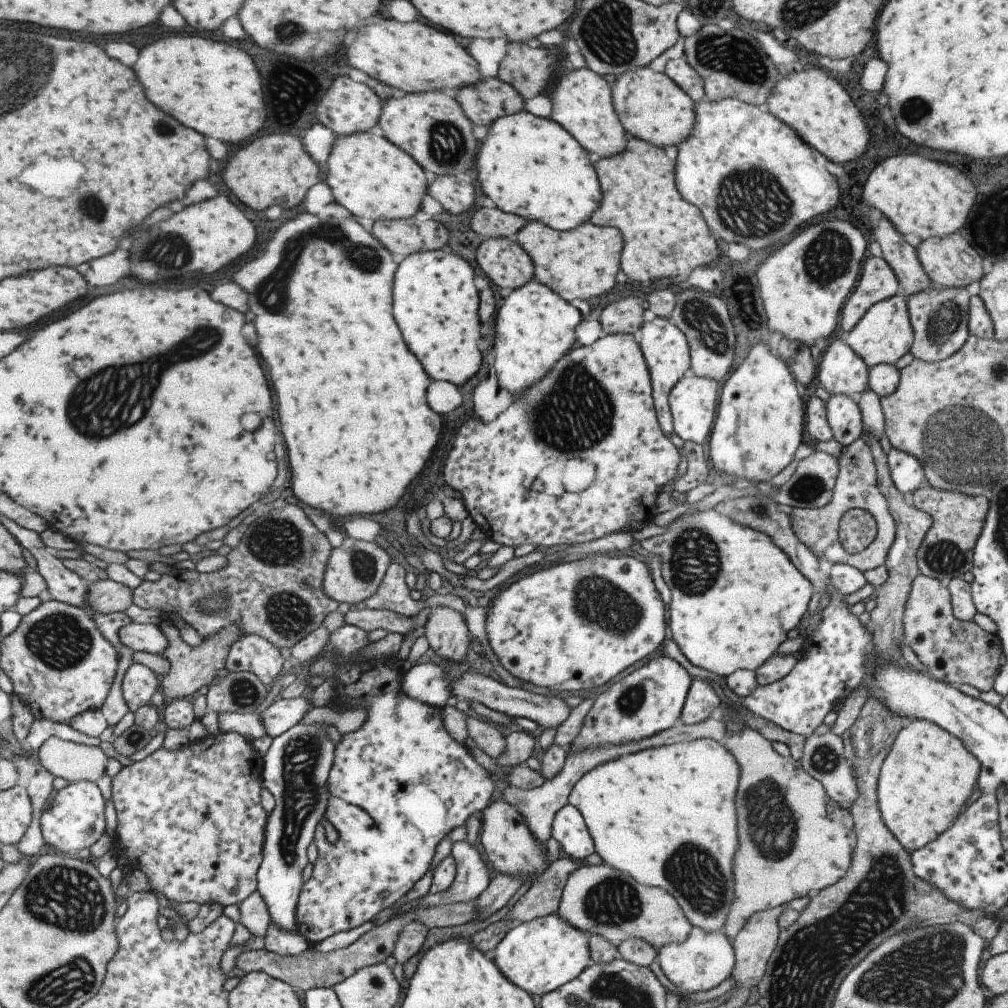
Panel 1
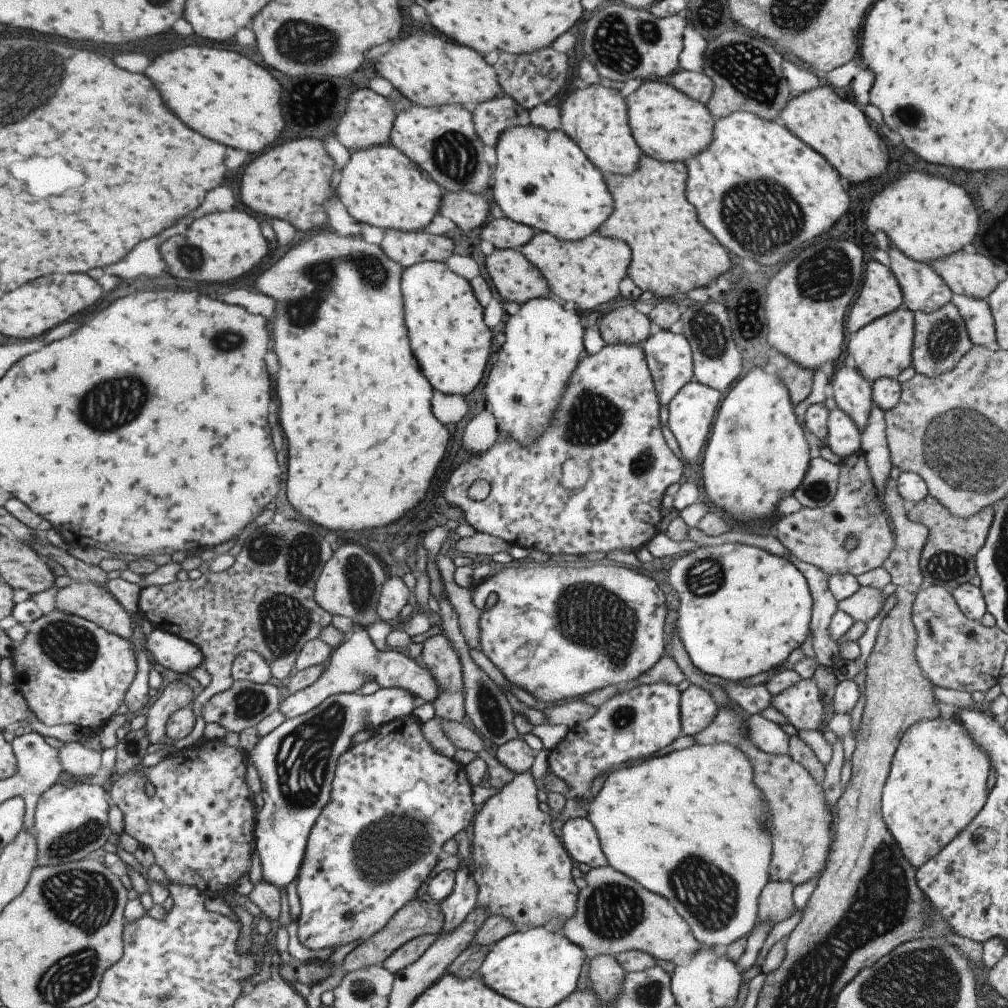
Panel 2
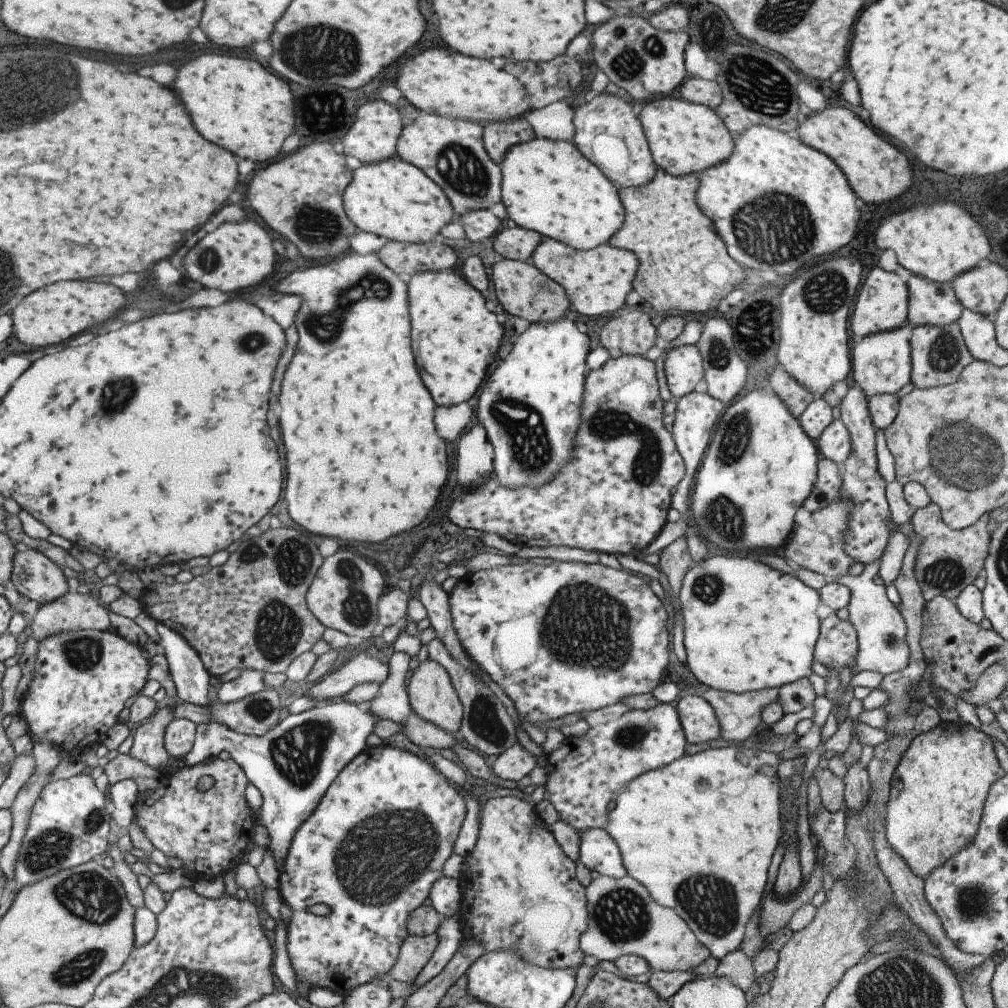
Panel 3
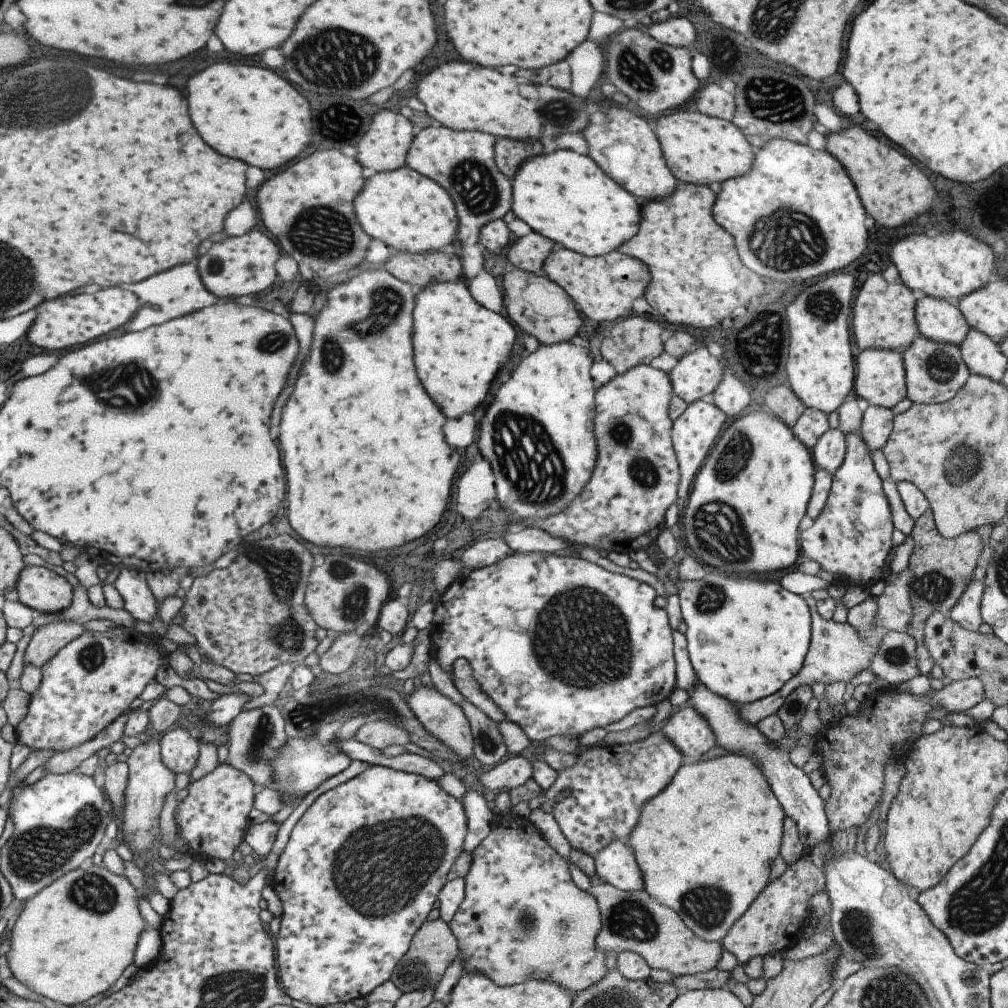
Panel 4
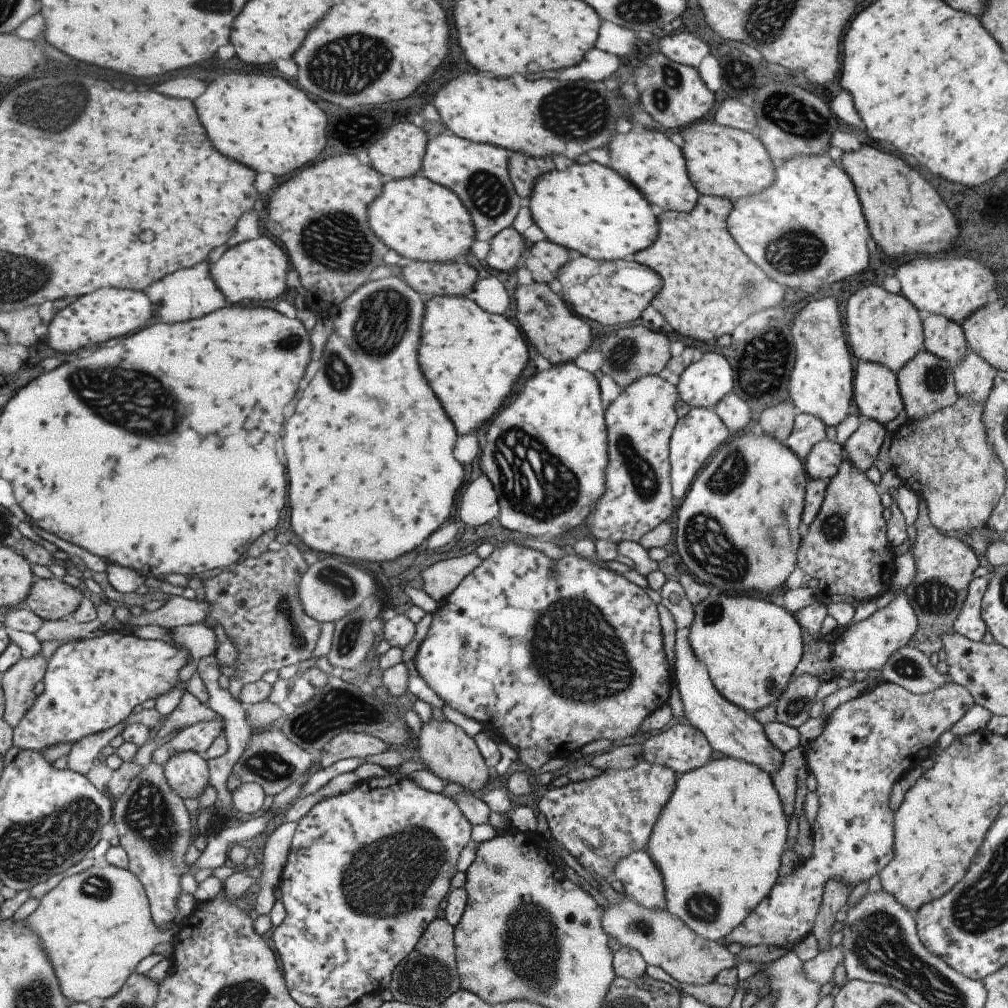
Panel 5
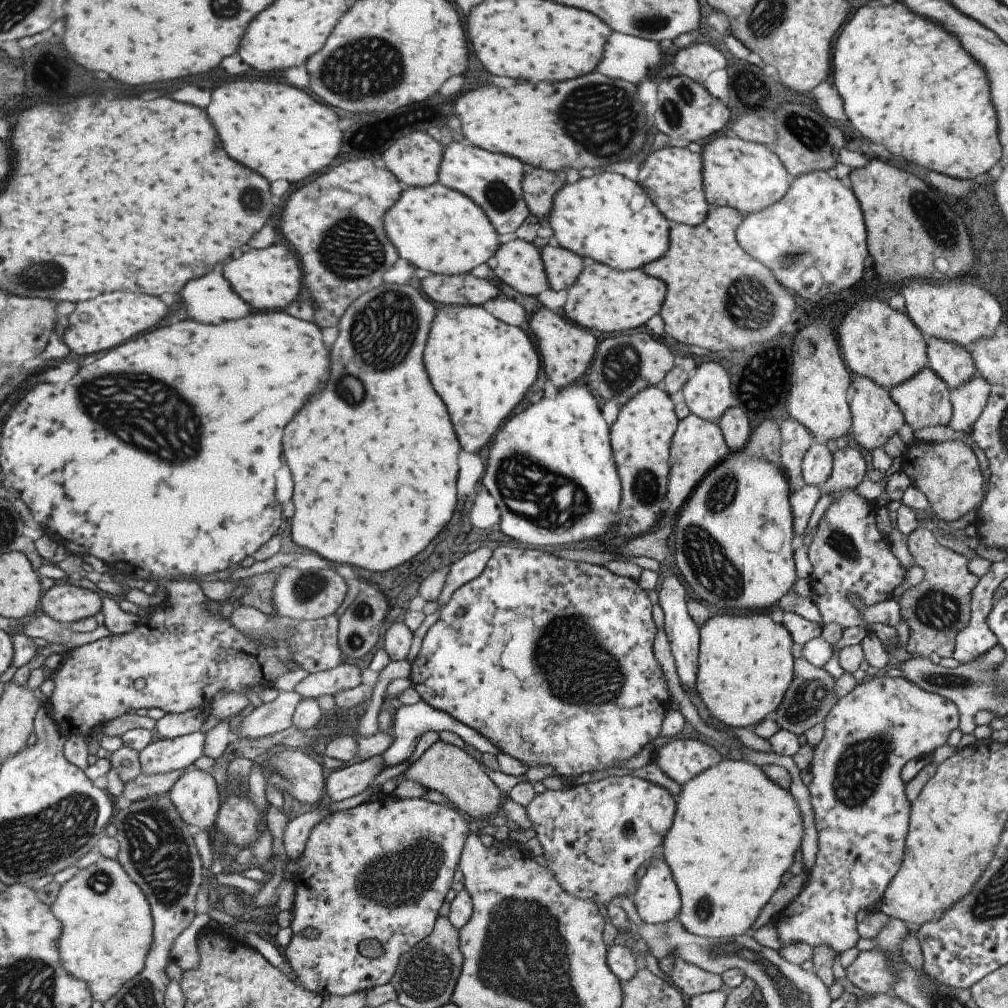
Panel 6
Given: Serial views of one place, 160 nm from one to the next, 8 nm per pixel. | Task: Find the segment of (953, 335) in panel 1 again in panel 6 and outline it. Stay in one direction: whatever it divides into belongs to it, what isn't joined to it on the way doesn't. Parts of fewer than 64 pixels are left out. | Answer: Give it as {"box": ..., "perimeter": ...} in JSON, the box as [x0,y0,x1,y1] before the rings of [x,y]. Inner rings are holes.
{"box":[888,368,952,432],"perimeter":[[[928,368],[921,369],[917,375],[913,375],[896,387],[891,387],[888,393],[891,400],[900,408],[904,422],[912,428],[912,432],[927,426],[945,426],[949,422],[952,413],[949,390]]]}

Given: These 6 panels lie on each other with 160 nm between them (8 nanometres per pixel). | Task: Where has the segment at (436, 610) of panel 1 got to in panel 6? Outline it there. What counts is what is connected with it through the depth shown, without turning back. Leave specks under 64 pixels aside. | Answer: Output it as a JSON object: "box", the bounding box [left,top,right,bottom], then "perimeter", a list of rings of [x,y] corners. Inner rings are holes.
{"box":[400,741,501,821],"perimeter":[[[435,741],[400,776],[425,788],[437,790],[467,821],[473,818],[487,819],[500,813],[501,793],[497,786],[485,775],[479,762],[454,745]]]}

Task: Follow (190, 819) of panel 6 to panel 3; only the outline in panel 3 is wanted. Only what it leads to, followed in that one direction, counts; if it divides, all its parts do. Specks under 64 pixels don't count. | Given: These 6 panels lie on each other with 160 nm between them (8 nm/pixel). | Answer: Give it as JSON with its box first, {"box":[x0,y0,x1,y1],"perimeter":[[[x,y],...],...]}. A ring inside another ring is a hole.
{"box":[164,718,196,760],"perimeter":[[[175,718],[165,732],[164,748],[168,750],[171,758],[181,760],[192,751],[195,736],[196,725],[192,721]]]}

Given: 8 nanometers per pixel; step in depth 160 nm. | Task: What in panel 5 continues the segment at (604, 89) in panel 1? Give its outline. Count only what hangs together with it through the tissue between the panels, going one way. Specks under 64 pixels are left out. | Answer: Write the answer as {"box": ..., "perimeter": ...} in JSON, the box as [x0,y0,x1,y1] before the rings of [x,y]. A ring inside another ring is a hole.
{"box":[607,129,699,213],"perimeter":[[[647,129],[643,135],[632,131],[616,132],[607,144],[607,150],[610,154],[608,167],[627,179],[648,203],[663,211],[678,213],[688,213],[694,207],[699,194],[690,183],[682,150],[661,131]]]}

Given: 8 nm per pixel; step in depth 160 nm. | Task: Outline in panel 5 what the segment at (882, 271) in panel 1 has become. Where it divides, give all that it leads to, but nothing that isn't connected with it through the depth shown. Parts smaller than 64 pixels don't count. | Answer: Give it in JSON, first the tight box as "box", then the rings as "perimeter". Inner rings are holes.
{"box":[845,284,922,373],"perimeter":[[[871,284],[845,302],[845,334],[851,354],[860,361],[883,365],[896,373],[922,348],[922,322],[918,310],[901,294],[893,295]]]}

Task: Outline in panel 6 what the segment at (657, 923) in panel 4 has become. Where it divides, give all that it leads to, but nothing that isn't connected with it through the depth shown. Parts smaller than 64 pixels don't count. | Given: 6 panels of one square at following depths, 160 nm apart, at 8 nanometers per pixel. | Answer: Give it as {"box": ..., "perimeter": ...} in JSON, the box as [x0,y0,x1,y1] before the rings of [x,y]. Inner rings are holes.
{"box":[668,959,723,998],"perimeter":[[[673,959],[673,971],[668,977],[671,984],[685,998],[723,989],[723,981],[719,975],[701,970],[699,967],[681,959]]]}

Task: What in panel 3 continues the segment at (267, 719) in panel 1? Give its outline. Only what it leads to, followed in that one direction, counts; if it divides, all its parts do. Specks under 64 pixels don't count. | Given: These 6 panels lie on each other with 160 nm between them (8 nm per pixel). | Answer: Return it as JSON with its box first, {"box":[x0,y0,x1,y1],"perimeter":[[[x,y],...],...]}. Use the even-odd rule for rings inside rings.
{"box":[302,650,387,703],"perimeter":[[[366,650],[360,651],[343,660],[341,666],[322,677],[302,697],[322,703],[341,701],[345,692],[349,692],[357,684],[375,682],[377,686],[381,686],[381,682],[385,682],[387,678],[387,672],[387,662],[369,656]]]}

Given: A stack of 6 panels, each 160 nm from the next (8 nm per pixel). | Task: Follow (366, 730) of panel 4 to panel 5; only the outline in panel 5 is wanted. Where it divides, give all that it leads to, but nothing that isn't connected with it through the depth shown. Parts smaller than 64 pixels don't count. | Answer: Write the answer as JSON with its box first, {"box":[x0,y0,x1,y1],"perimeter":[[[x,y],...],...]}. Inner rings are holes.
{"box":[315,732,389,770],"perimeter":[[[342,732],[331,738],[330,742],[321,751],[321,758],[315,768],[323,770],[333,763],[346,758],[365,758],[385,752],[389,748],[387,742],[355,732]]]}

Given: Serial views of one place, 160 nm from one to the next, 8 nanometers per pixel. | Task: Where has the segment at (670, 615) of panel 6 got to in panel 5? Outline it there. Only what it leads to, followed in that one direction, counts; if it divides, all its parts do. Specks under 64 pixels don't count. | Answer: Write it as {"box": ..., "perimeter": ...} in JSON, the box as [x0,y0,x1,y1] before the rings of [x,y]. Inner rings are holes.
{"box":[659,579,783,776],"perimeter":[[[672,579],[665,580],[659,591],[661,592],[659,594],[660,602],[671,612],[674,621],[674,661],[672,667],[674,667],[675,672],[674,687],[679,692],[683,716],[689,722],[689,725],[701,732],[712,750],[717,750],[723,756],[757,766],[761,772],[771,776],[773,772],[777,772],[777,768],[781,768],[783,752],[779,752],[767,740],[762,725],[757,722],[755,717],[730,704],[717,693],[717,690],[709,681],[703,664],[689,644],[689,626],[693,621],[693,612],[691,612],[691,604],[689,604],[683,588]]]}

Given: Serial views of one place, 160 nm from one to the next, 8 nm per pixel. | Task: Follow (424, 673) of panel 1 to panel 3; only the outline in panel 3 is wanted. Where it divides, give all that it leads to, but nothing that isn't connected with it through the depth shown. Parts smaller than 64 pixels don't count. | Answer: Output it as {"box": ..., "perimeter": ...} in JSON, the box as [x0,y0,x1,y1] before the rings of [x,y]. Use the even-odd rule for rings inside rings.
{"box":[181,700,381,870],"perimeter":[[[345,700],[323,703],[290,715],[263,736],[237,734],[217,720],[207,720],[196,725],[192,751],[181,760],[186,766],[195,766],[217,757],[222,750],[229,754],[260,793],[259,826],[266,829],[269,838],[266,851],[271,852],[275,868],[281,870],[297,828],[313,814],[341,768],[366,749],[367,736],[377,720],[381,720],[369,709],[360,710],[357,706],[358,703]]]}

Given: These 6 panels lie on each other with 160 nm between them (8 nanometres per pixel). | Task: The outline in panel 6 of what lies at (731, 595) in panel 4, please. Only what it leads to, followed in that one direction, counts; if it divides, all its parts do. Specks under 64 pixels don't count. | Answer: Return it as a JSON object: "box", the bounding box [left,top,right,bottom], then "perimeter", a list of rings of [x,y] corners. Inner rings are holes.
{"box":[696,611,794,730],"perimeter":[[[769,611],[759,612],[759,614],[741,614],[741,616],[713,616],[708,618],[707,622],[704,622],[698,628],[698,660],[696,670],[696,690],[698,691],[701,702],[706,706],[711,717],[715,720],[719,720],[721,724],[729,726],[729,728],[745,728],[750,730],[756,724],[759,724],[767,714],[771,714],[782,701],[783,695],[789,686],[792,679],[793,661],[794,658],[791,655],[791,644],[793,643],[789,633],[783,628],[781,623],[775,624],[769,617]]]}

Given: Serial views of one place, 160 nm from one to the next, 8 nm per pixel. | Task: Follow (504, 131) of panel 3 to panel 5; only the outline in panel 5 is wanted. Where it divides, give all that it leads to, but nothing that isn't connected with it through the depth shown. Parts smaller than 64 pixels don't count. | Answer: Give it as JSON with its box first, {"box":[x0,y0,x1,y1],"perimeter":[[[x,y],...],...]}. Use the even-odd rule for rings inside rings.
{"box":[507,152,555,201],"perimeter":[[[509,152],[507,168],[514,191],[523,201],[526,201],[532,192],[534,179],[543,173],[555,170],[554,162],[551,161],[550,157],[534,159],[513,152]]]}

